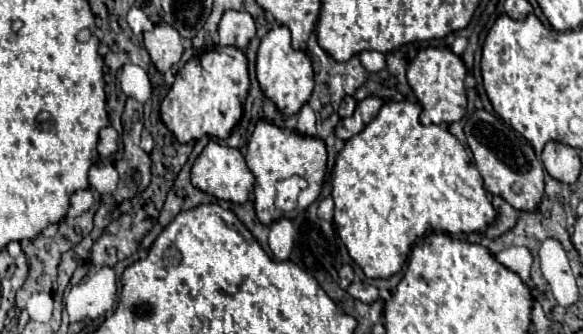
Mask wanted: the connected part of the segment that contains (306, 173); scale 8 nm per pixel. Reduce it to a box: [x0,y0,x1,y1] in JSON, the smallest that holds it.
[246,121,326,225]

